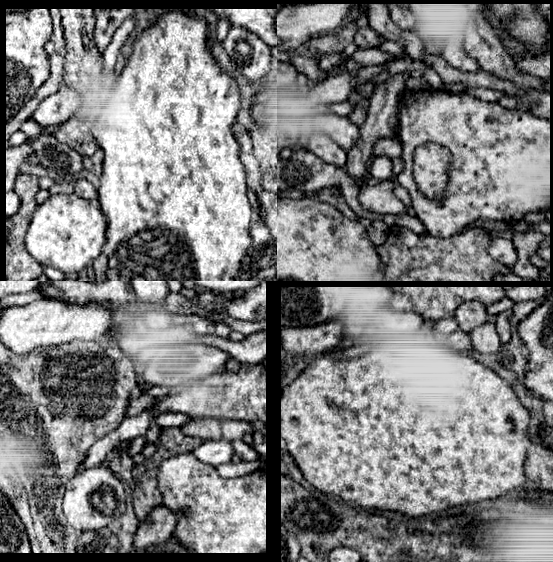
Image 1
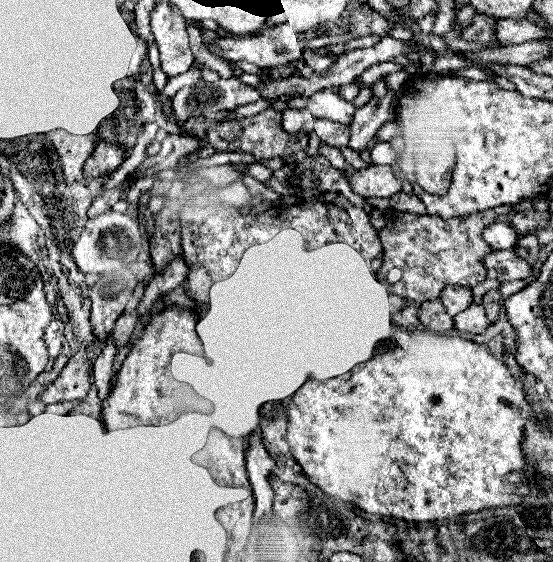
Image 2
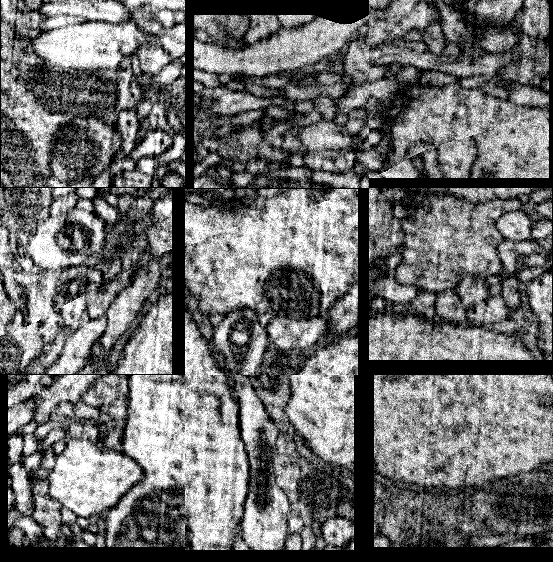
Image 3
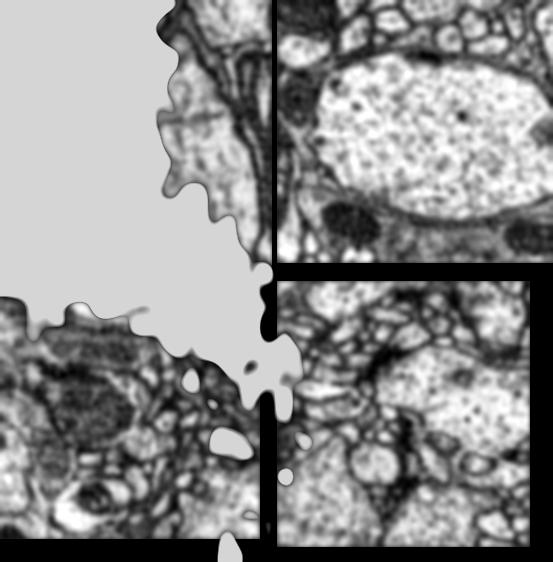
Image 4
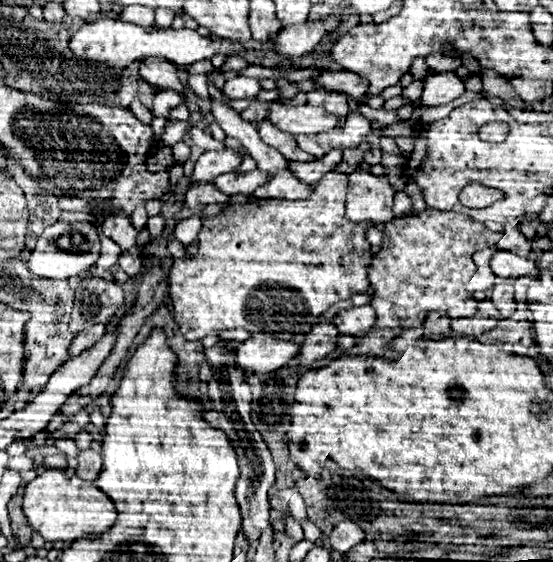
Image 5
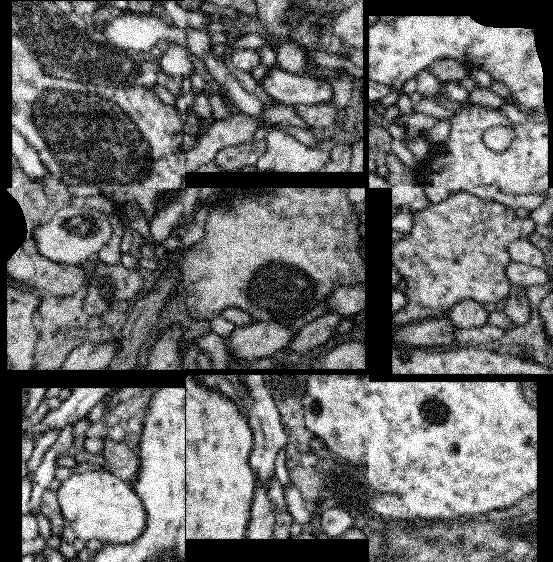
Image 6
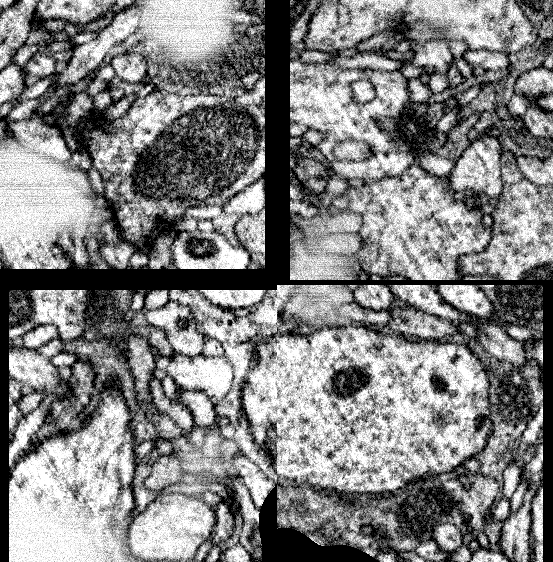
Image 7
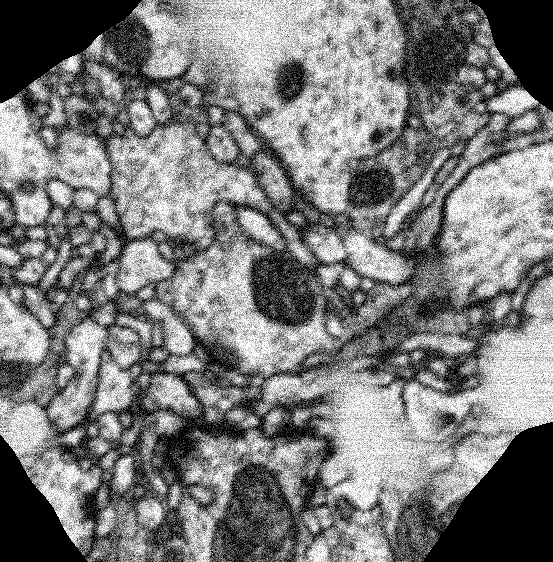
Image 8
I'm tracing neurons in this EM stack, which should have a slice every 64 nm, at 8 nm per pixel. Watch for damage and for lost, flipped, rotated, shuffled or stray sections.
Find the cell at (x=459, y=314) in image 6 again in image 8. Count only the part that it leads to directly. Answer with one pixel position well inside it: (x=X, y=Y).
(x=221, y=142)

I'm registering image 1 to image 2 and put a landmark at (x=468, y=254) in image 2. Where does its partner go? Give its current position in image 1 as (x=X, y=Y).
(x=470, y=270)

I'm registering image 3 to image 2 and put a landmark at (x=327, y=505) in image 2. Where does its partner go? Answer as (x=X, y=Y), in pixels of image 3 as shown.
(x=322, y=473)

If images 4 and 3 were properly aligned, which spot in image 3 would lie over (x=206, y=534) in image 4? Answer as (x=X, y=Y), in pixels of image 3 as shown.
(x=208, y=261)

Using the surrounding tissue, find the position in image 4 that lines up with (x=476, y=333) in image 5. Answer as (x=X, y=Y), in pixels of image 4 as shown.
(x=485, y=54)

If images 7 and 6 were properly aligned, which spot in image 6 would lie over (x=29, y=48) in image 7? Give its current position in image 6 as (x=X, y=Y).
(x=260, y=41)

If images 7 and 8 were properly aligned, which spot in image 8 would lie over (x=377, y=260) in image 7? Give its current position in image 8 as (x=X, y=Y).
(x=186, y=135)

